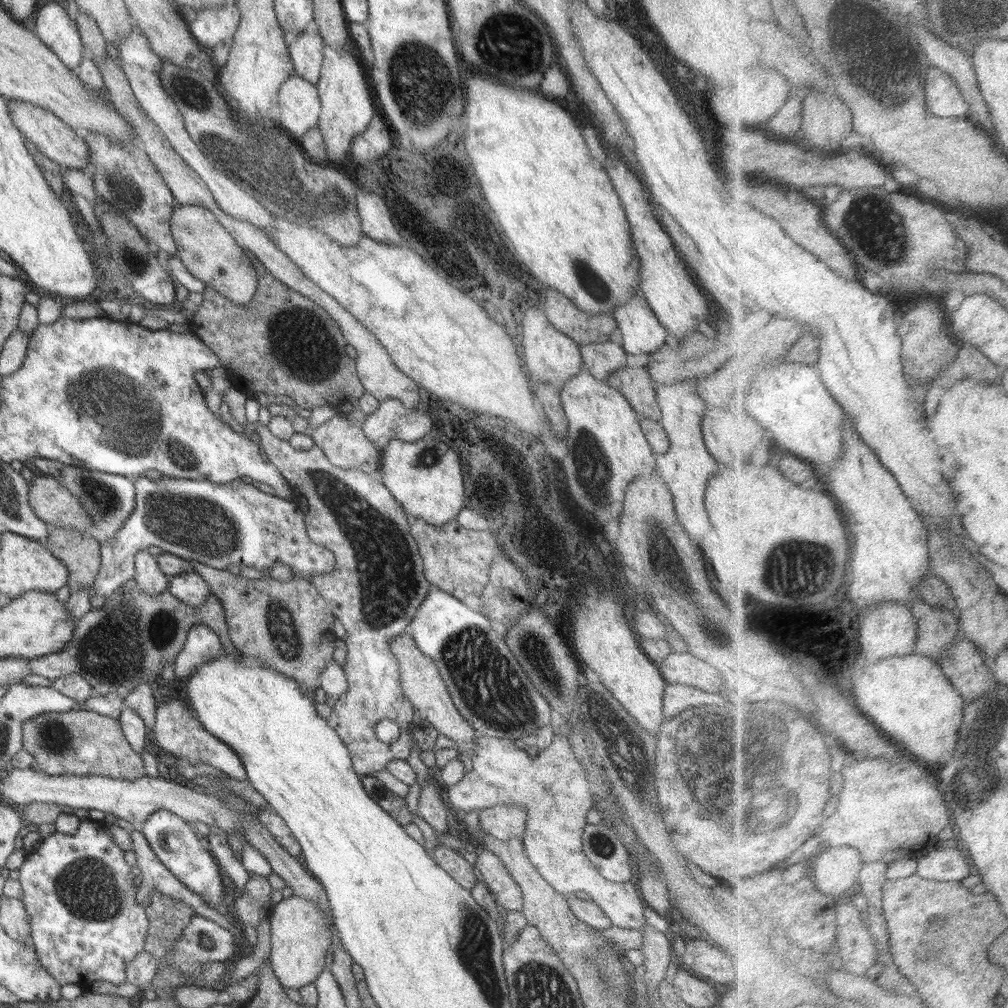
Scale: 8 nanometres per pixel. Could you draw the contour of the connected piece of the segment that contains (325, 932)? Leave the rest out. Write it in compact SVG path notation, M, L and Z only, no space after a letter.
M297 895L272 906L269 916L271 928L270 964L284 989L300 990L313 984L326 966L326 954L332 944L332 932L323 913L309 901Z

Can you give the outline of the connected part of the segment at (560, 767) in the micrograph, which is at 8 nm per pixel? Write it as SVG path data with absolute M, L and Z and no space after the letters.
M561 732L554 736L553 741L544 750L539 751L534 758L529 756L524 749L514 745L513 739L494 738L494 736L480 735L474 744L472 750L473 769L466 772L461 781L456 785L443 790L443 796L447 804L456 811L465 810L467 813L475 808L482 810L498 805L522 805L526 809L526 828L520 837L521 842L530 859L530 863L536 868L536 871L546 879L546 882L560 894L566 896L576 894L576 892L585 892L592 896L592 900L606 898L614 900L616 894L614 890L620 888L618 892L618 908L610 908L608 914L610 920L618 920L618 928L628 930L640 930L640 927L646 922L644 910L646 908L643 898L639 895L639 890L635 881L625 883L612 883L606 881L594 867L593 863L585 856L583 852L582 834L584 827L588 824L586 814L592 808L598 806L596 796L592 793L590 782L586 778L586 769L582 763L574 756L571 744L566 732Z

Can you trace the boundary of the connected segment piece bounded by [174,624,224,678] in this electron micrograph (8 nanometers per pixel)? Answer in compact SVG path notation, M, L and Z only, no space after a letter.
M194 624L188 631L182 651L174 659L176 676L188 677L204 662L216 660L224 654L219 636L206 624Z

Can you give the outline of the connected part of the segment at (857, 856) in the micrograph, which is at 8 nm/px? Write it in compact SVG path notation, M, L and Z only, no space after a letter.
M832 848L822 856L822 860L818 860L818 868L816 868L818 888L824 894L844 894L858 882L862 870L864 870L864 862L860 850Z

